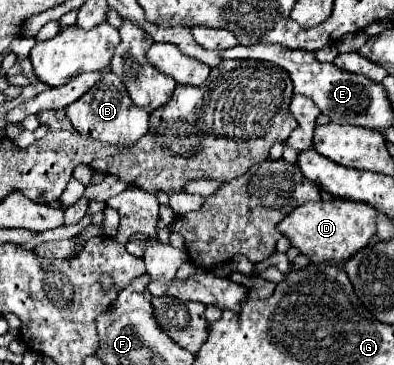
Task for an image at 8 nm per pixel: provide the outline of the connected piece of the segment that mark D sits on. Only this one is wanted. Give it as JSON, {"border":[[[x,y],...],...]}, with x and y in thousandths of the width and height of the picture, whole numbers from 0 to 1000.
{"border":[[[845,545],[845,551],[810,551],[810,556],[774,556],[744,573],[708,616],[718,649],[734,655],[739,677],[759,693],[779,699],[794,721],[871,721],[891,710],[906,688],[937,671],[942,649],[957,638],[952,622],[957,584],[937,562],[911,562],[901,551]]]}

